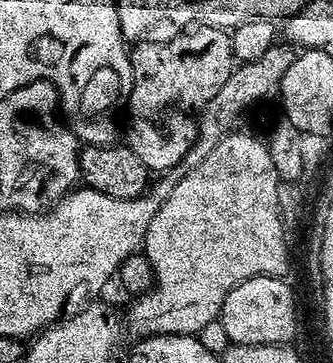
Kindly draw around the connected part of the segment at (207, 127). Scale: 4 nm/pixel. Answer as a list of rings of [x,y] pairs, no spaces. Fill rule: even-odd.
[[[276,41],[267,52],[256,61],[241,63],[235,66],[233,73],[224,81],[224,86],[208,101],[208,105],[198,118],[198,133],[192,148],[183,157],[181,166],[185,170],[196,168],[204,161],[208,154],[216,149],[226,135],[231,134],[233,127],[245,113],[246,109],[256,104],[260,99],[274,94],[281,88],[284,74],[289,66],[300,57],[299,50],[294,44],[285,41]]]

